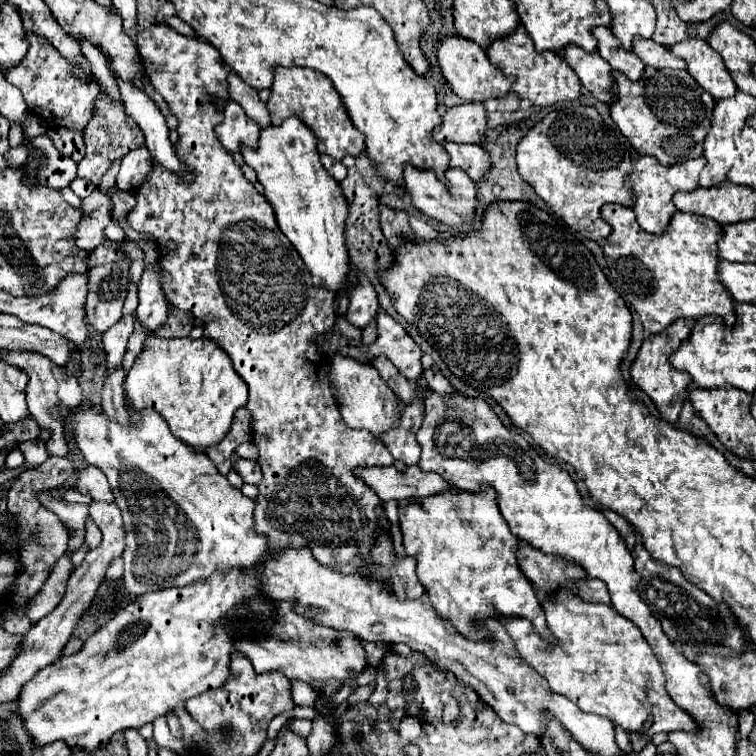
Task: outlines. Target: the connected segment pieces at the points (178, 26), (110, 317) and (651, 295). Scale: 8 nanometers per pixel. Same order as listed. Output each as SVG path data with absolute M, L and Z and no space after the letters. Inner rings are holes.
M178 16L166 18L166 20L164 20L164 24L172 26L176 32L180 32L180 34L184 34L184 36L194 36L194 30L192 30L192 28L190 28L186 22L182 22Z
M104 240L104 246L120 250L124 258L120 262L94 266L88 272L90 292L86 300L86 316L98 332L106 332L110 326L116 324L116 320L122 318L122 306L128 292L132 264L130 254L124 252L116 242Z
M606 204L602 208L602 218L612 226L612 234L602 246L612 278L616 280L626 304L632 310L636 310L636 314L642 320L642 326L650 334L660 334L668 324L672 324L672 320L696 318L696 316L708 316L708 314L720 316L728 328L734 326L736 322L734 300L732 300L732 294L728 294L728 290L720 284L718 272L716 272L718 260L720 260L718 240L722 238L722 226L718 222L704 218L704 216L696 216L696 214L676 212L672 216L668 232L662 236L656 236L640 228L632 208L626 208L620 204Z

